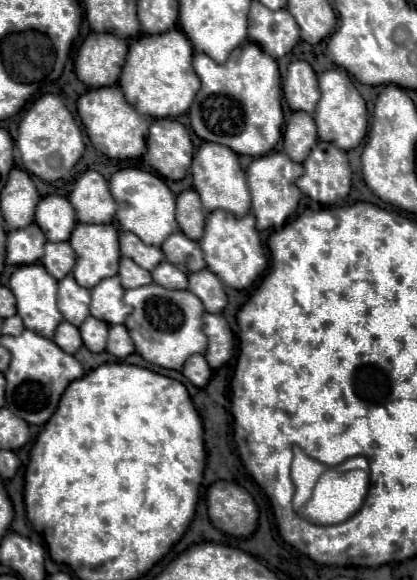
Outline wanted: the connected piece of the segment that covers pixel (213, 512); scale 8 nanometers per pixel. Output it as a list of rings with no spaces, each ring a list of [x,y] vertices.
[[[216,481],[208,489],[208,517],[212,525],[232,537],[250,537],[258,525],[258,509],[252,495],[228,481]]]

